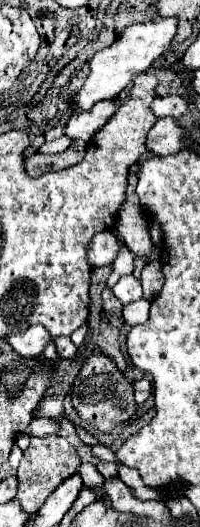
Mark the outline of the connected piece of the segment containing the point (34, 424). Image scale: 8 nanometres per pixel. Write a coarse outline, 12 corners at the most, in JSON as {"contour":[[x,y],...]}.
{"contour":[[34,418],[28,430],[16,434],[44,436],[54,434],[58,424],[52,418]]}

